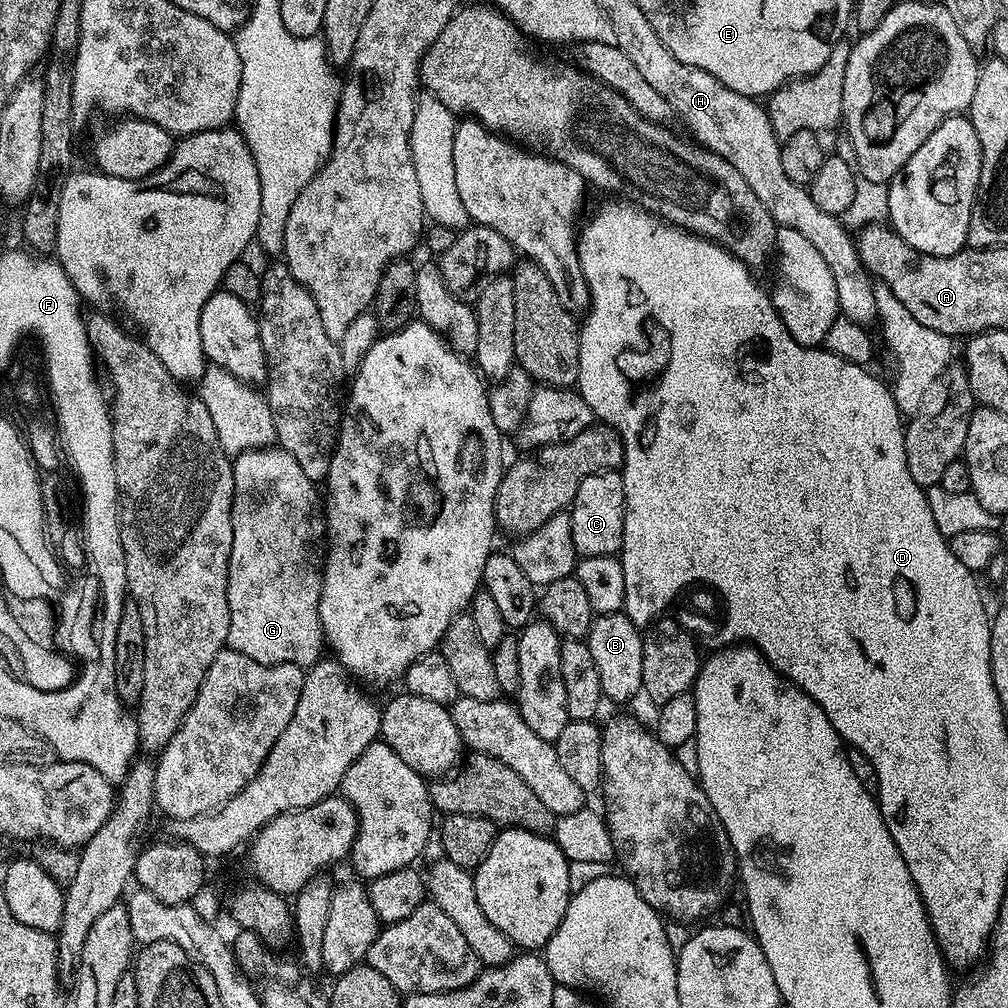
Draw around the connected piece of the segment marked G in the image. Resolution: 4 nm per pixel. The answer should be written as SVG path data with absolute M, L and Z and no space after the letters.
M269 446L267 448L251 448L248 452L241 452L235 457L232 466L234 478L234 498L232 499L232 549L228 563L228 585L226 598L230 606L230 630L228 631L227 647L236 652L246 654L246 658L254 658L263 664L296 664L302 669L309 669L317 660L321 659L325 651L324 631L322 622L318 618L318 602L322 594L322 578L324 577L324 557L326 555L326 508L322 503L322 492L310 478L306 478L302 466L290 458L290 454L282 447Z

